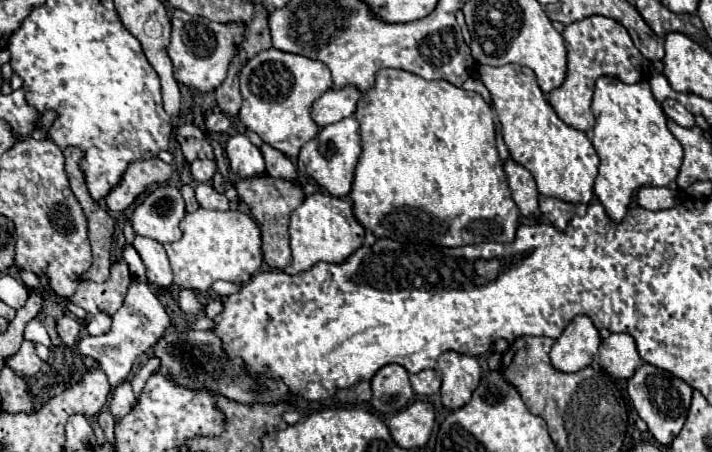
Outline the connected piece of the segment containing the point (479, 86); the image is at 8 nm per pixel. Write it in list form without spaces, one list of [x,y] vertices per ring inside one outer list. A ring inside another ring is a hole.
[[[467,79],[467,83],[463,83],[463,89],[467,89],[467,91],[475,91],[475,93],[479,93],[487,103],[491,103],[491,95],[489,95],[489,91],[487,91],[487,87],[479,81],[479,79]]]

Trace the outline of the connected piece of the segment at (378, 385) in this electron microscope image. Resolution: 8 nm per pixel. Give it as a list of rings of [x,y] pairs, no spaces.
[[[401,365],[381,367],[371,379],[371,389],[373,389],[371,405],[385,415],[401,411],[413,399],[409,373]]]

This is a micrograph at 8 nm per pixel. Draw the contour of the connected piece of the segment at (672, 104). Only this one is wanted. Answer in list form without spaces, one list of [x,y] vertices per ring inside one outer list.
[[[665,99],[665,101],[661,103],[661,107],[663,107],[665,115],[667,115],[669,119],[673,119],[675,123],[679,123],[679,125],[683,125],[683,127],[695,127],[695,115],[693,115],[691,111],[687,111],[679,101],[675,101],[675,99]]]

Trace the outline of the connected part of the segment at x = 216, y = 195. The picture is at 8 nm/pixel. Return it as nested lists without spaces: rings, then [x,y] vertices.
[[[197,183],[195,197],[203,209],[217,209],[217,211],[229,209],[229,199],[223,193],[219,193],[211,183]]]

